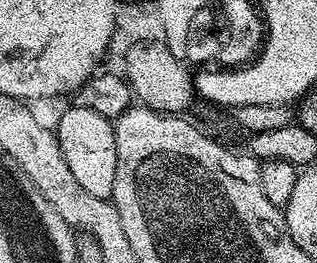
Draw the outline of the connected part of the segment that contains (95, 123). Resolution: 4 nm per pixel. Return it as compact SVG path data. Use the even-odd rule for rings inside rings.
M78 105L71 108L59 119L57 142L61 145L61 153L65 153L65 161L73 177L88 193L98 199L110 199L113 193L113 181L117 177L117 141L115 125L112 120L101 117L101 113L93 113L93 109L85 109Z

